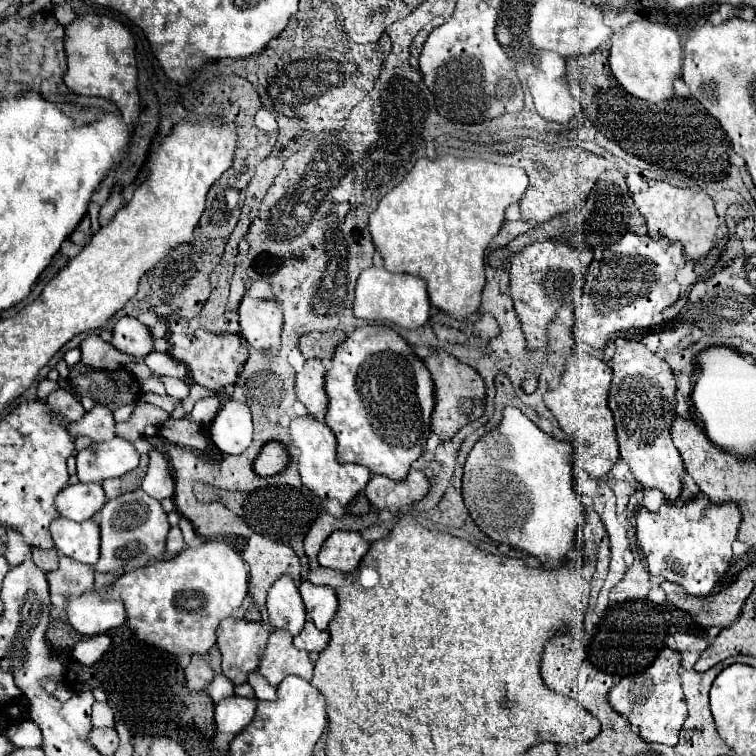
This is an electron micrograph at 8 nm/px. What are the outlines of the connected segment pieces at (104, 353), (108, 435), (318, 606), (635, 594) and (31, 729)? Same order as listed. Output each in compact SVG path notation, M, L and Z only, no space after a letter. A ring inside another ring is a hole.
M98 335L87 336L80 344L81 360L85 365L103 371L122 369L134 361L134 357L114 349Z
M96 405L80 421L70 423L68 433L72 437L90 437L96 443L98 441L110 441L112 437L116 437L112 411L106 409L104 405Z
M302 581L298 591L304 599L308 617L314 621L318 629L326 629L338 609L338 599L336 599L334 589L326 585L318 587L318 585L312 585L310 581Z
M634 561L634 565L628 567L628 571L624 573L622 581L616 587L612 587L610 599L614 603L622 603L622 601L628 601L628 599L646 597L648 591L650 591L648 569L640 561Z
M24 721L20 725L12 725L6 731L6 737L16 745L16 747L38 747L40 739L40 729L34 721Z

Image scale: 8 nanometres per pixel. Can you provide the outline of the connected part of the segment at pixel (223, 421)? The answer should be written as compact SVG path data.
M228 399L210 425L210 439L222 453L244 453L252 443L252 413L248 403Z

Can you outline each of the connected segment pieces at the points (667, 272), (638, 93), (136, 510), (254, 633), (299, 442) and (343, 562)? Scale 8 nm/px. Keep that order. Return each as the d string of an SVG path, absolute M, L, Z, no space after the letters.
M624 233L620 241L612 243L600 259L594 259L586 273L586 283L582 289L580 305L576 307L576 325L574 325L574 337L582 343L586 343L592 349L604 349L608 345L608 337L616 331L624 331L630 327L650 327L656 313L670 307L680 297L680 283L676 279L676 273L686 265L684 249L680 245L668 241L666 237L652 239L648 235L638 233Z
M648 19L632 21L624 29L612 35L610 69L618 83L630 95L648 103L658 103L674 95L672 83L682 73L682 43L678 33L666 23L654 23Z
M142 489L132 493L124 493L112 501L108 501L98 513L102 549L100 559L96 563L96 571L100 573L124 573L144 567L152 559L164 557L166 535L170 531L166 513L160 507L160 501L146 495Z
M224 619L216 631L222 653L222 673L232 685L244 685L248 673L258 669L268 631L262 623Z
M310 415L294 417L290 423L292 445L298 449L298 471L302 477L302 485L308 487L320 499L336 499L342 507L346 507L368 483L370 471L356 463L340 465L336 461L336 437L326 423L316 421Z
M334 531L322 545L318 561L322 567L350 573L358 567L360 559L370 549L370 543L362 539L358 531Z

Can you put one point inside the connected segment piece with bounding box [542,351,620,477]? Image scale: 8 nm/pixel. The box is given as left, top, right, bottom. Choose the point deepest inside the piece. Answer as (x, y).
(579, 403)

